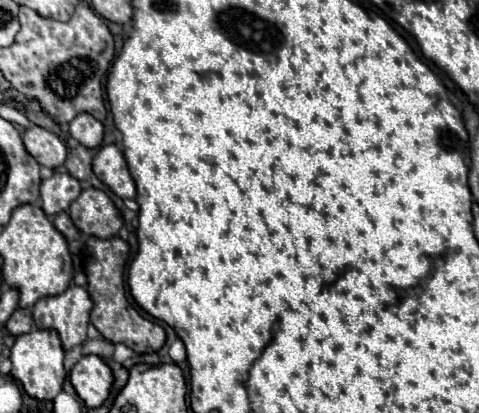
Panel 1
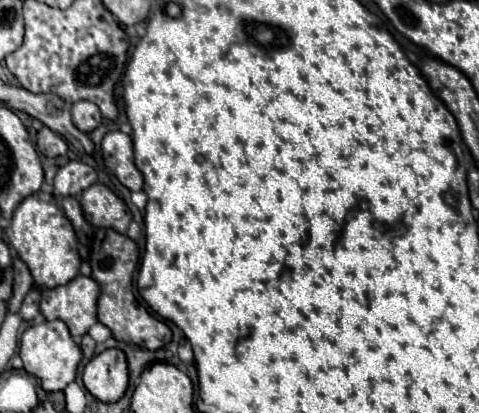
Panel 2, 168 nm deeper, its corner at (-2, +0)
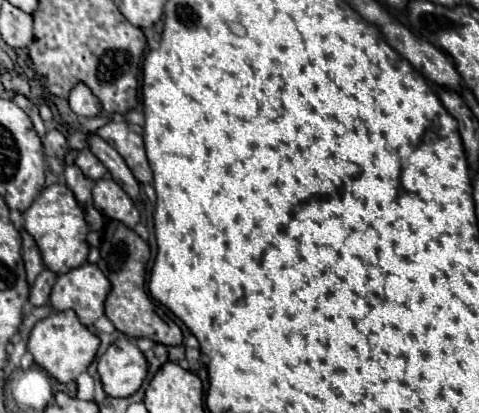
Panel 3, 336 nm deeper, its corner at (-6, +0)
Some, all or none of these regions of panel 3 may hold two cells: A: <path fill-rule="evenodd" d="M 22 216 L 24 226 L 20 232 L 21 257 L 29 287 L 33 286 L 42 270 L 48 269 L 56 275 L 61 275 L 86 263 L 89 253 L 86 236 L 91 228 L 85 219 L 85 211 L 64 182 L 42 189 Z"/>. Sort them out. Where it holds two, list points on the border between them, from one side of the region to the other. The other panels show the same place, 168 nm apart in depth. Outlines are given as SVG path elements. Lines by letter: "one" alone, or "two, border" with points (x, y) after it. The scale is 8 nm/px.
A: two, border (22, 229), (35, 242), (45, 268)

